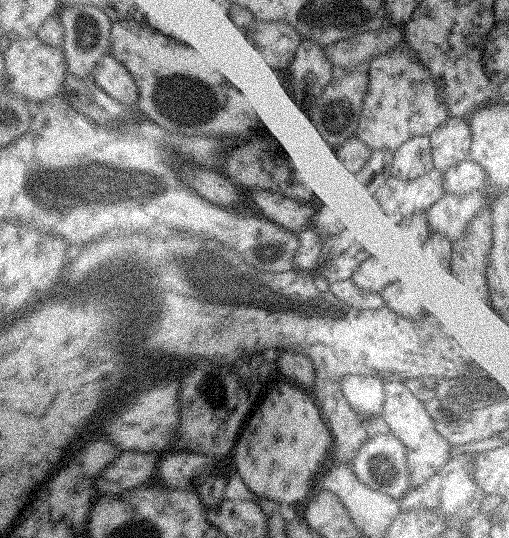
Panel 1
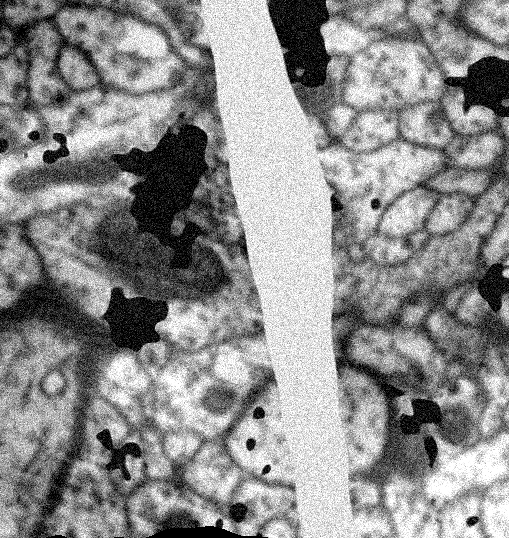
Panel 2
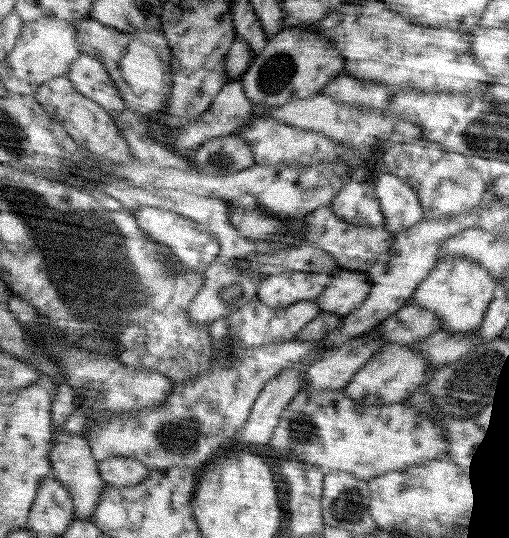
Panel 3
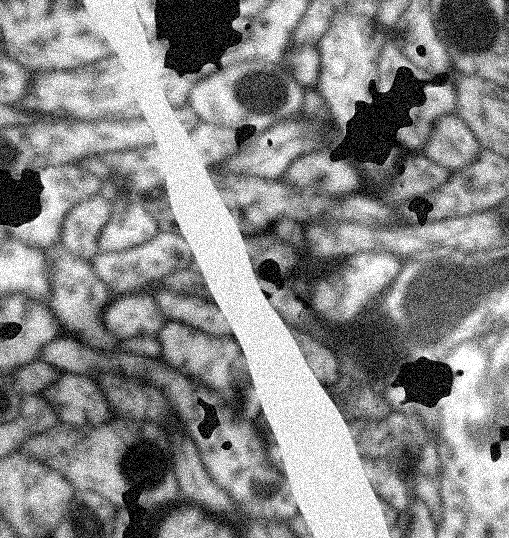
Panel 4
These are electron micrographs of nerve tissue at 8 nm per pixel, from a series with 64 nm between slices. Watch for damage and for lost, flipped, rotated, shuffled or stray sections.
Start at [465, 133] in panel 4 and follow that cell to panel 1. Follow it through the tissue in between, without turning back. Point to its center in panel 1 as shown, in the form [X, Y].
[114, 80]

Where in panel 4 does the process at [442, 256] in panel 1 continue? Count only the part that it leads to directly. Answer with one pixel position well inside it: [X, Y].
[132, 314]

